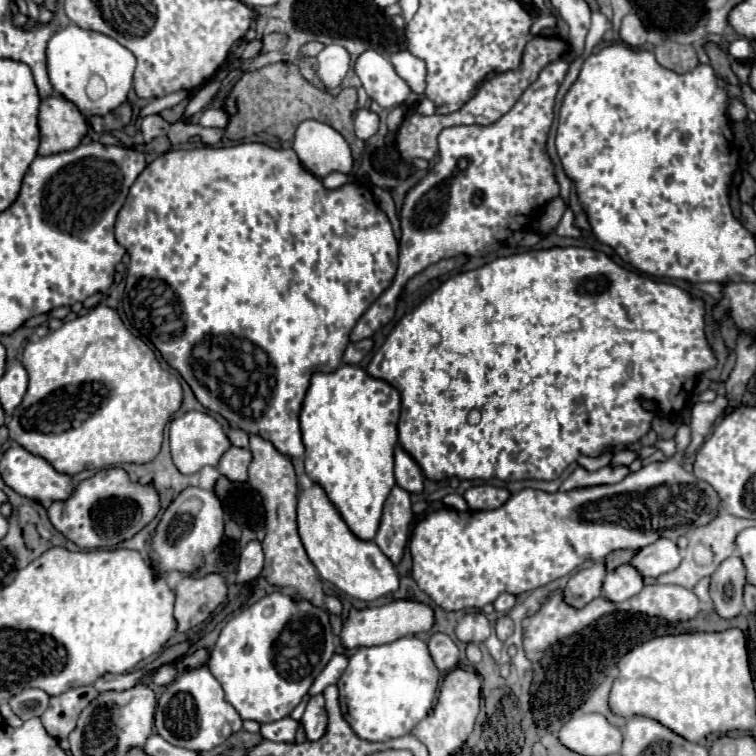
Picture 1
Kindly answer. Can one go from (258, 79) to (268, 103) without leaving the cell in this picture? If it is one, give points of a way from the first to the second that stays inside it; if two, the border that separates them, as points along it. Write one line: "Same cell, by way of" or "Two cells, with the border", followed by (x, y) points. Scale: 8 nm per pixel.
Same cell, by way of (254, 94)

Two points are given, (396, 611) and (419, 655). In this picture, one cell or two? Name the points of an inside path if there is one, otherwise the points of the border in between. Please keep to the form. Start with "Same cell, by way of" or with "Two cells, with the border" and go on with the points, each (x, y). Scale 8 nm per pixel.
Two cells, with the border (358, 649), (388, 644), (389, 642), (394, 642), (399, 638), (403, 638), (403, 636), (417, 636)

